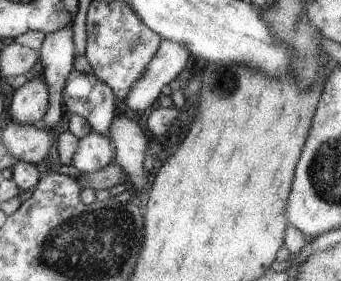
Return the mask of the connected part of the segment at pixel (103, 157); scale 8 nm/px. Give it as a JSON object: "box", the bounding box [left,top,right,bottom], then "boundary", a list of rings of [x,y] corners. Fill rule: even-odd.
{"box":[72,130,114,173],"boundary":[[[93,130],[80,139],[72,165],[80,172],[94,173],[114,162],[114,146],[107,135]]]}

